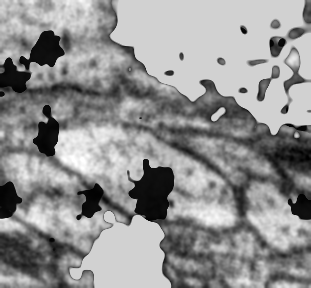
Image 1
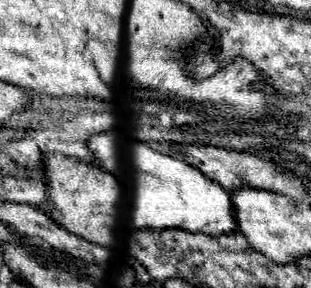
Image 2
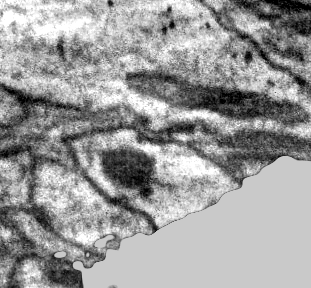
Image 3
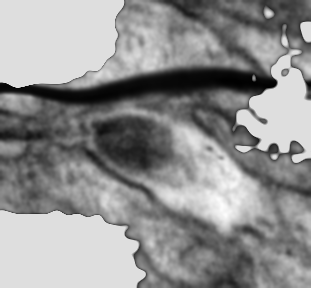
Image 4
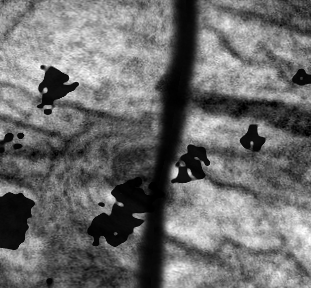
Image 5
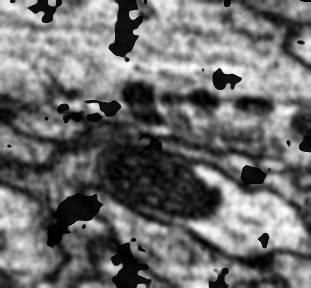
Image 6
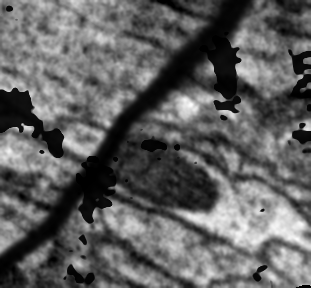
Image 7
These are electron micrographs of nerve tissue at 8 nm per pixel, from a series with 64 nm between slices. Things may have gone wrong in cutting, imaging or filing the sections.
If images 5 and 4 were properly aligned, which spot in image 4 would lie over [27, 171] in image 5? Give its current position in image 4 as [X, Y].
[3, 151]

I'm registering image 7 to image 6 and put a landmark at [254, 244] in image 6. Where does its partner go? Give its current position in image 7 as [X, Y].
[242, 234]

